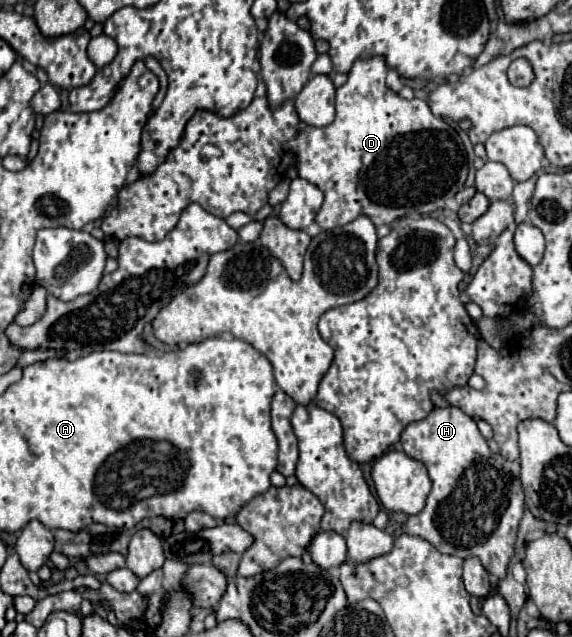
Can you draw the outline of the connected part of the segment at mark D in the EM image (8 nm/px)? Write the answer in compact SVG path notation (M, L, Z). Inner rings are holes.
M382 56L354 62L344 86L336 90L336 118L322 128L298 130L298 114L294 100L286 100L282 106L272 108L266 96L255 97L252 104L234 116L218 116L210 110L198 110L186 124L184 138L170 150L166 160L152 172L118 192L116 208L102 220L104 238L126 240L130 236L144 238L148 242L162 240L178 222L178 214L192 202L198 202L214 216L228 218L232 212L246 212L254 216L266 202L272 184L278 183L286 168L296 166L300 178L310 180L324 192L324 204L316 214L316 222L324 228L344 226L358 216L366 214L376 226L392 224L396 218L412 214L430 214L444 208L446 200L454 196L466 182L466 150L458 132L442 118L434 116L428 102L414 98L404 100L398 92L386 86L388 66ZM206 144L214 144L222 150L220 158L200 162L200 152Z

